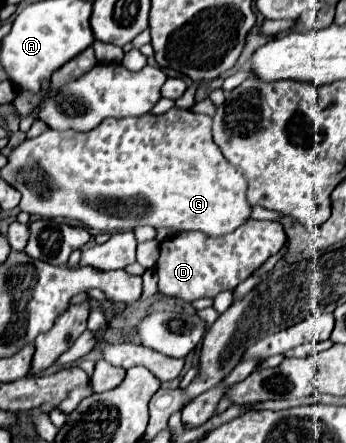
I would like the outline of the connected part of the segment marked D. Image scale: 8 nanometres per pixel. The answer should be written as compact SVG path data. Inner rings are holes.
M247 220L235 232L225 236L205 236L201 232L183 232L177 238L161 242L161 256L157 260L159 292L181 298L185 302L193 302L197 298L215 298L223 290L235 290L237 284L249 278L257 268L261 268L269 256L277 254L283 248L283 244L285 244L285 230L279 222Z

